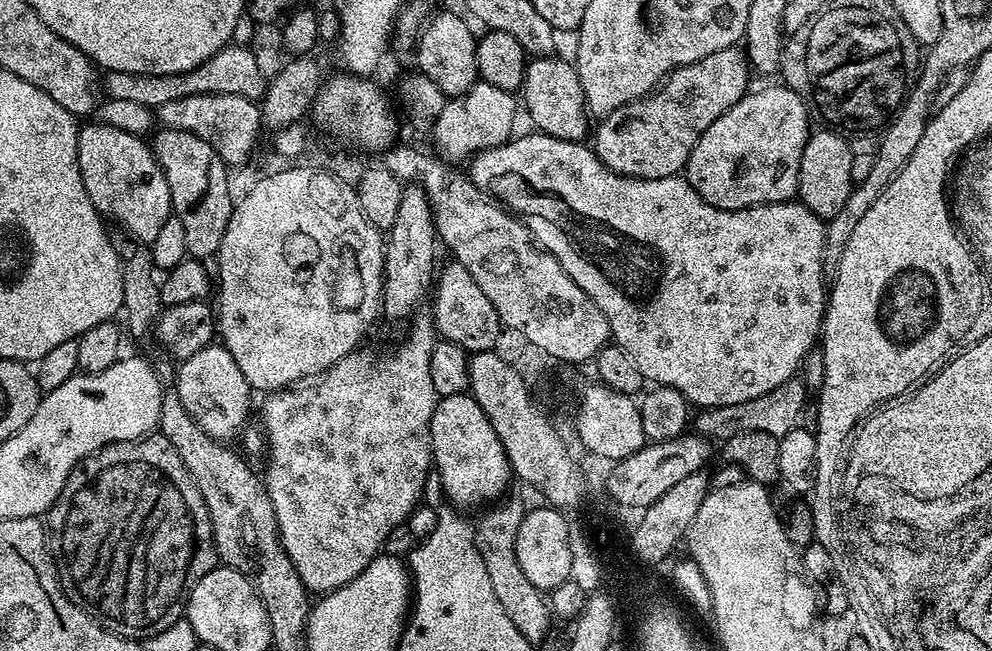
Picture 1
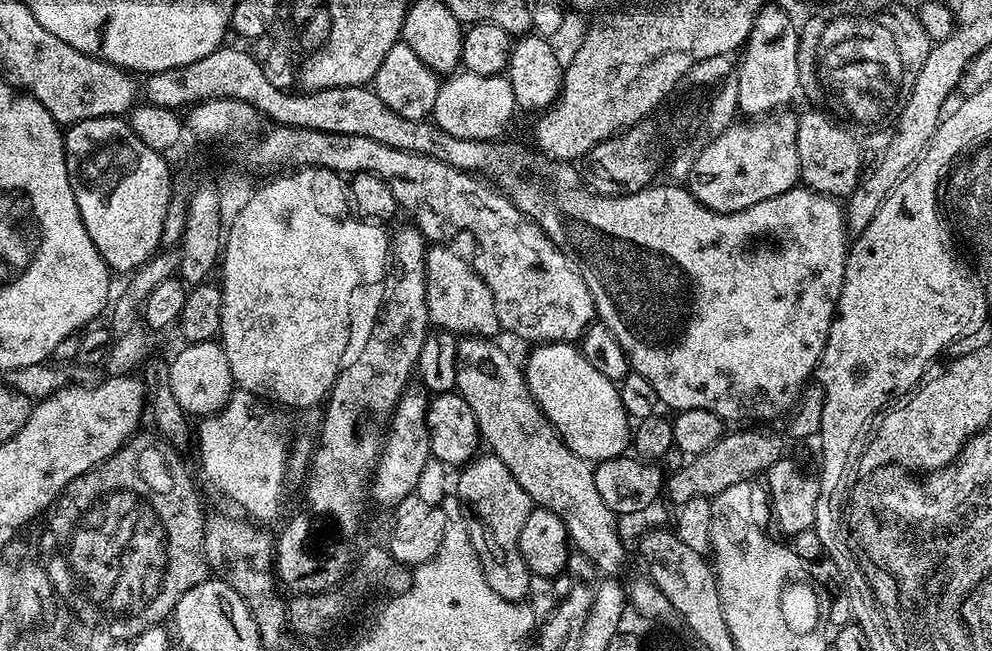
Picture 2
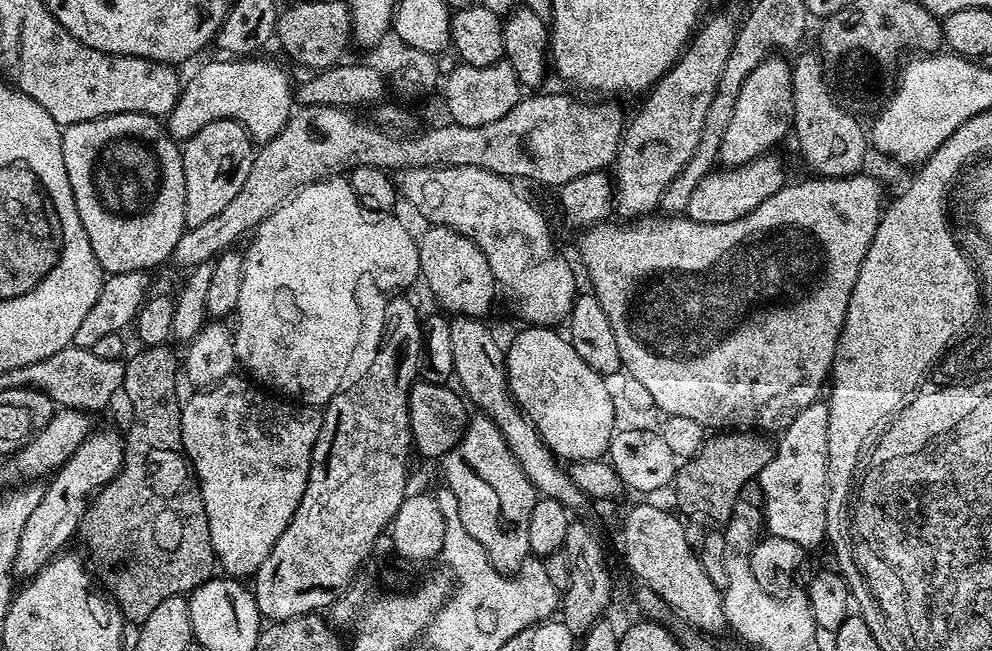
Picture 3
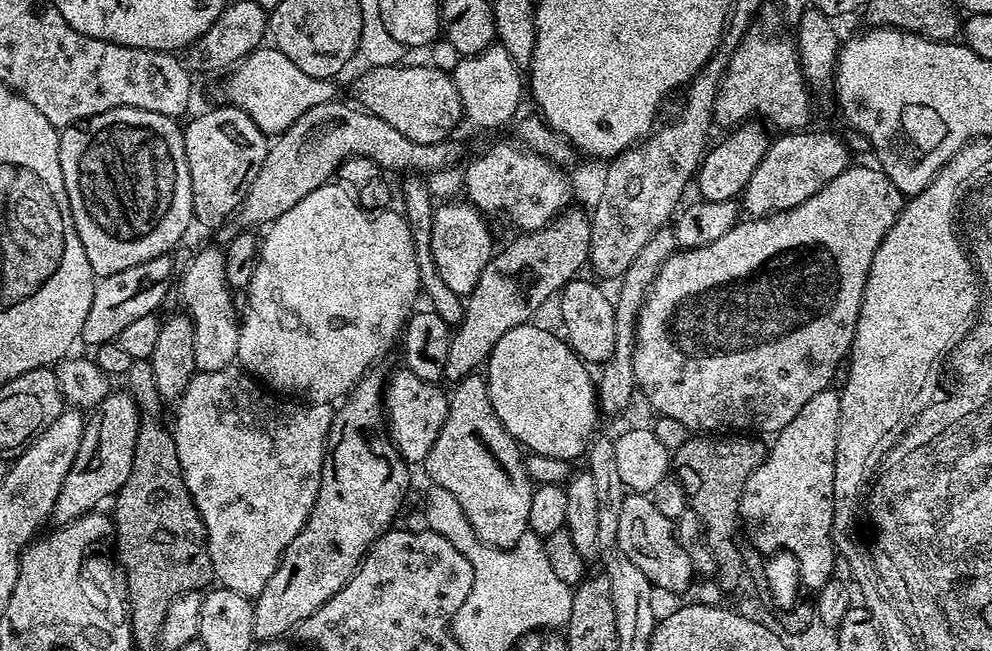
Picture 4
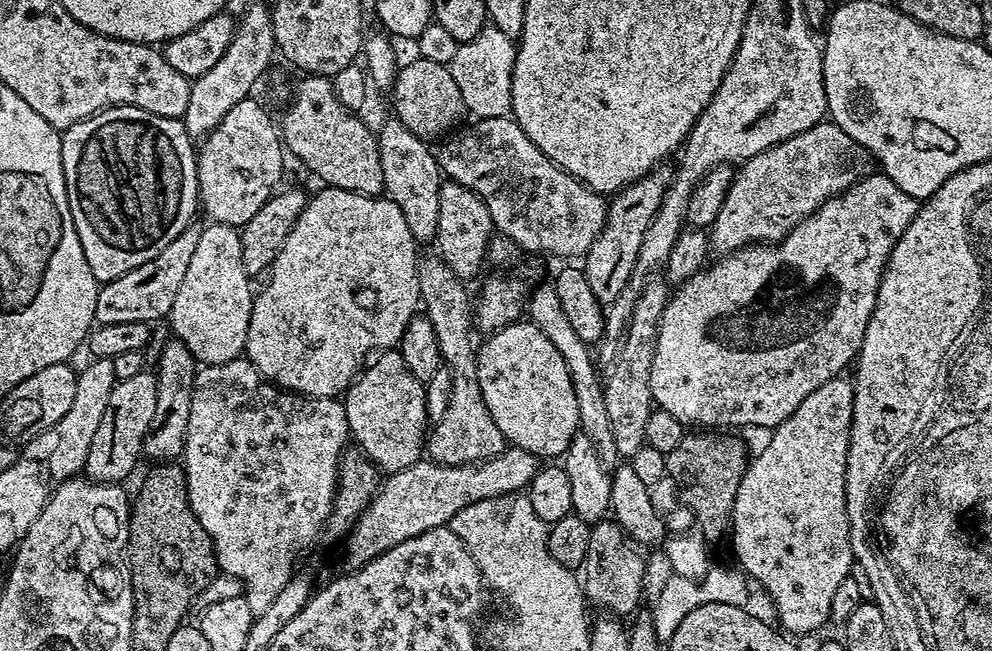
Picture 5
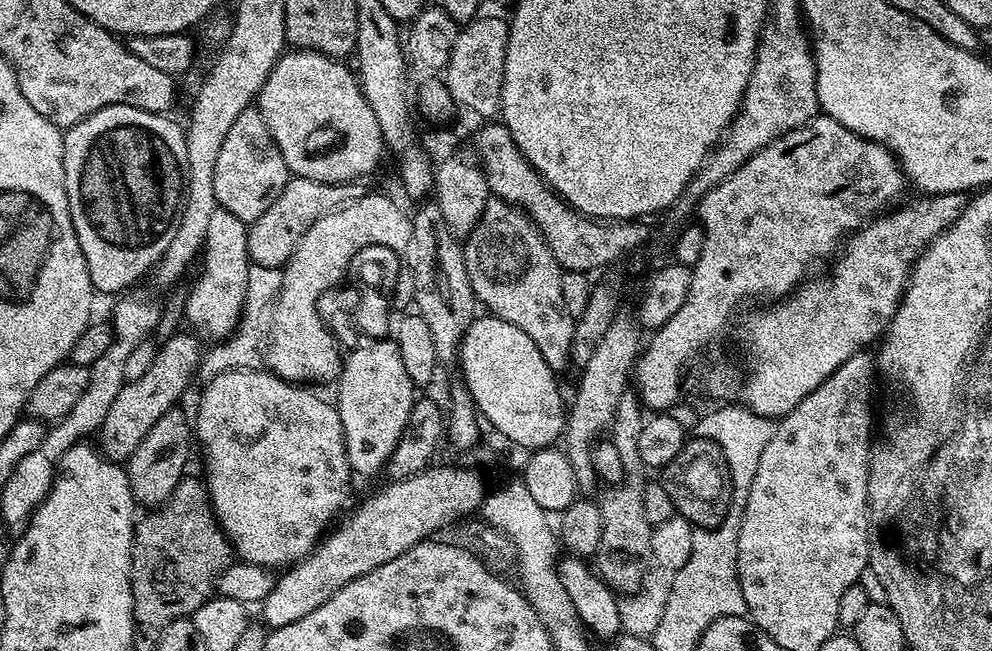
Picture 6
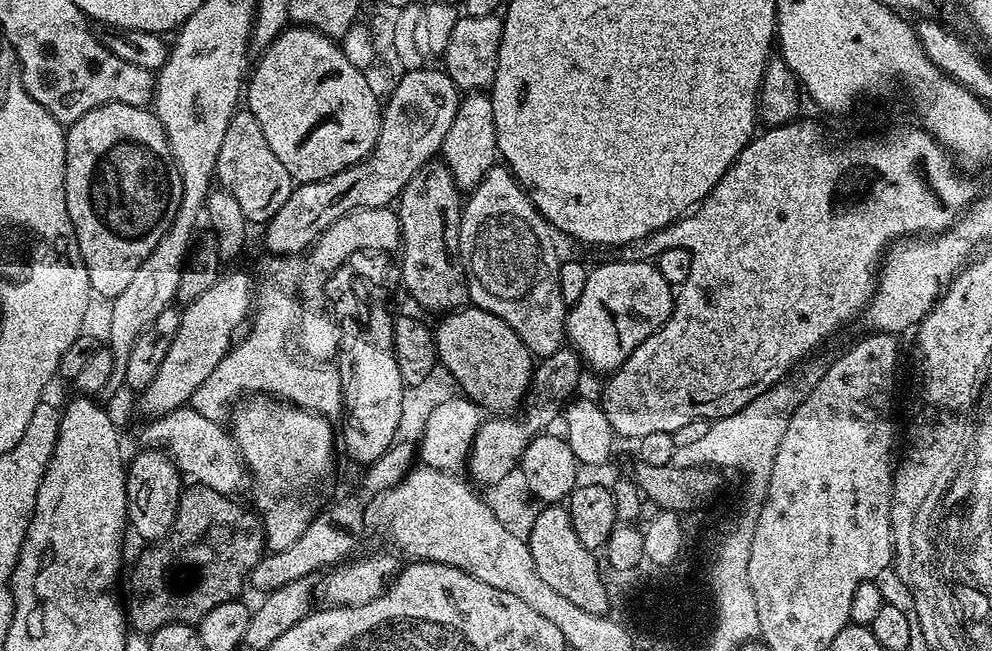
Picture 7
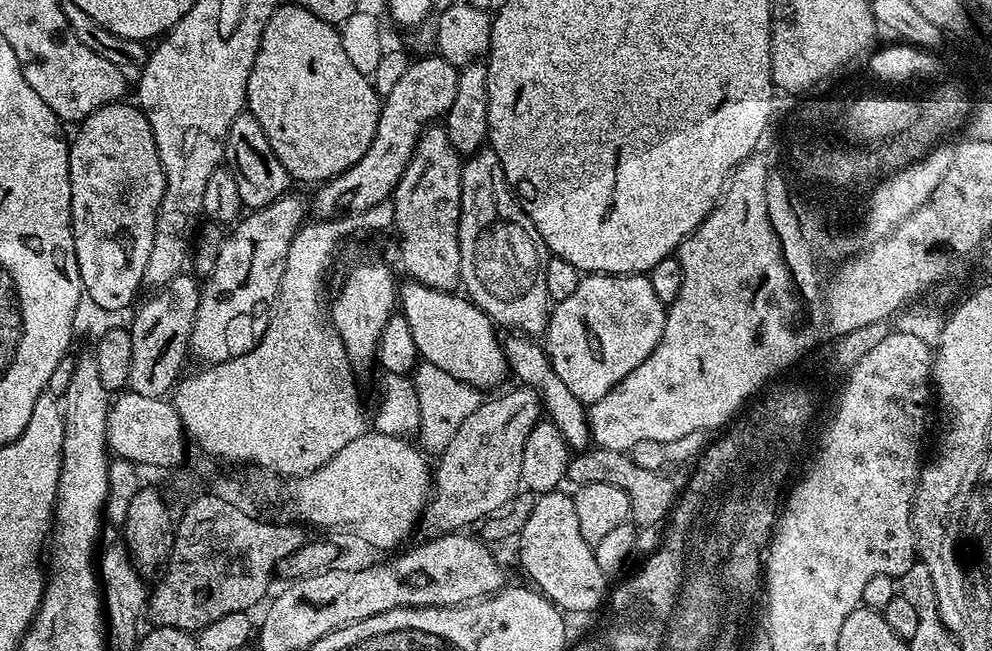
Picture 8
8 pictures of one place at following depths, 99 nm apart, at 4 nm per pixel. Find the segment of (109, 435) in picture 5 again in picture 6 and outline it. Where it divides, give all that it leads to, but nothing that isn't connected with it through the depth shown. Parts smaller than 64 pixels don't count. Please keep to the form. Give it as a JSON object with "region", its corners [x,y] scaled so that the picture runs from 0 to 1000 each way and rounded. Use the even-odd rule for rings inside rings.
{"region":[[[190,507],[171,518],[165,530],[162,527],[158,533],[155,556],[151,556],[147,575],[126,587],[123,599],[119,599],[119,611],[111,618],[111,630],[99,665],[99,687],[107,705],[128,710],[133,702],[135,691],[139,691],[139,679],[151,667],[151,654],[155,654],[167,630],[178,625],[180,614],[177,613],[189,599],[194,578],[196,584],[203,551],[204,524]]]}

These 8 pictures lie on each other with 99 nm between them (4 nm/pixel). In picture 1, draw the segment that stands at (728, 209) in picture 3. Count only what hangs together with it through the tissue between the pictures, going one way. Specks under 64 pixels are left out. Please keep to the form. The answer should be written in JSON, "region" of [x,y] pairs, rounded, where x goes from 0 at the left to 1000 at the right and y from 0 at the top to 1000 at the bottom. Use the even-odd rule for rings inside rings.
{"region":[[[793,132],[785,134],[755,140],[704,212],[694,244],[692,275],[713,313],[722,320],[759,320],[765,313],[787,313],[803,300],[805,252],[817,207],[817,167],[805,144]]]}

